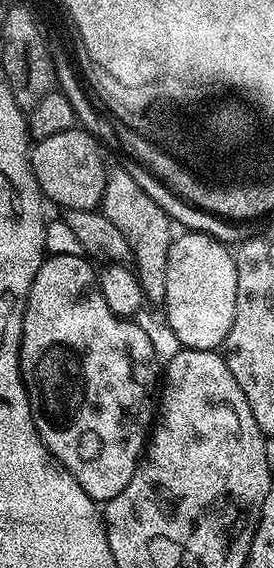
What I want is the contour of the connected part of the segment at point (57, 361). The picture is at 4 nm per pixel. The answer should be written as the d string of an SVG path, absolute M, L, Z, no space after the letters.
M51 255L44 260L43 266L37 271L33 279L33 287L27 296L27 306L23 316L23 338L19 344L19 370L23 376L23 385L29 395L31 414L37 431L47 444L49 452L55 456L56 461L71 472L73 479L81 483L83 490L95 502L106 503L112 501L117 495L121 495L121 491L129 487L129 479L133 479L135 468L139 465L149 440L149 430L157 417L157 382L161 377L161 365L153 351L153 343L149 343L145 331L141 331L141 327L136 325L134 320L119 318L109 311L109 305L105 303L105 295L101 295L99 290L96 266L86 256Z

